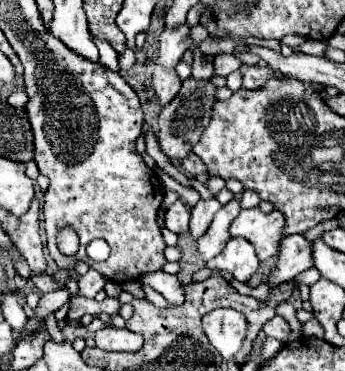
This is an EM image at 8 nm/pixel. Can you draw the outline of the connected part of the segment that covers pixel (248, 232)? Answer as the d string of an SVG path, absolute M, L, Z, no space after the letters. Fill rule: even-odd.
M260 208L242 210L240 216L230 226L232 238L246 238L256 248L260 260L268 260L278 252L280 236L284 228L284 214L274 210L272 214L264 214Z

